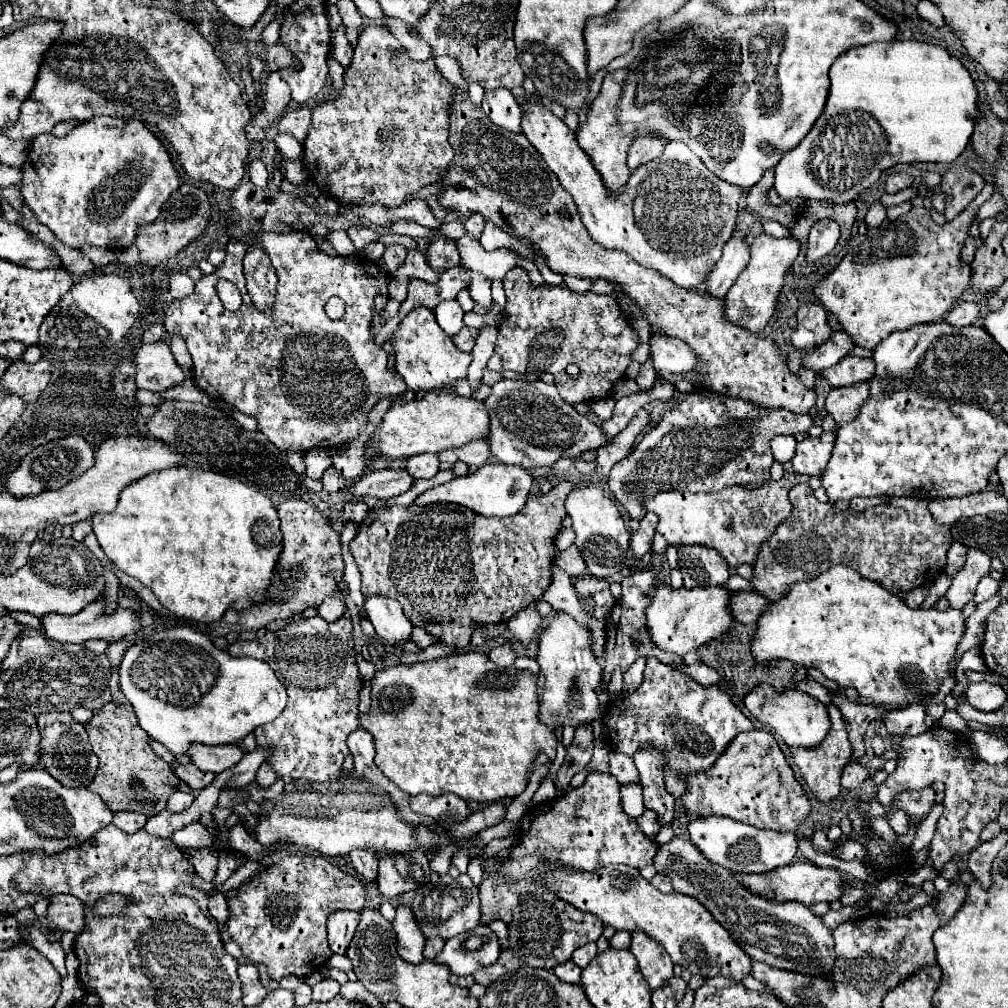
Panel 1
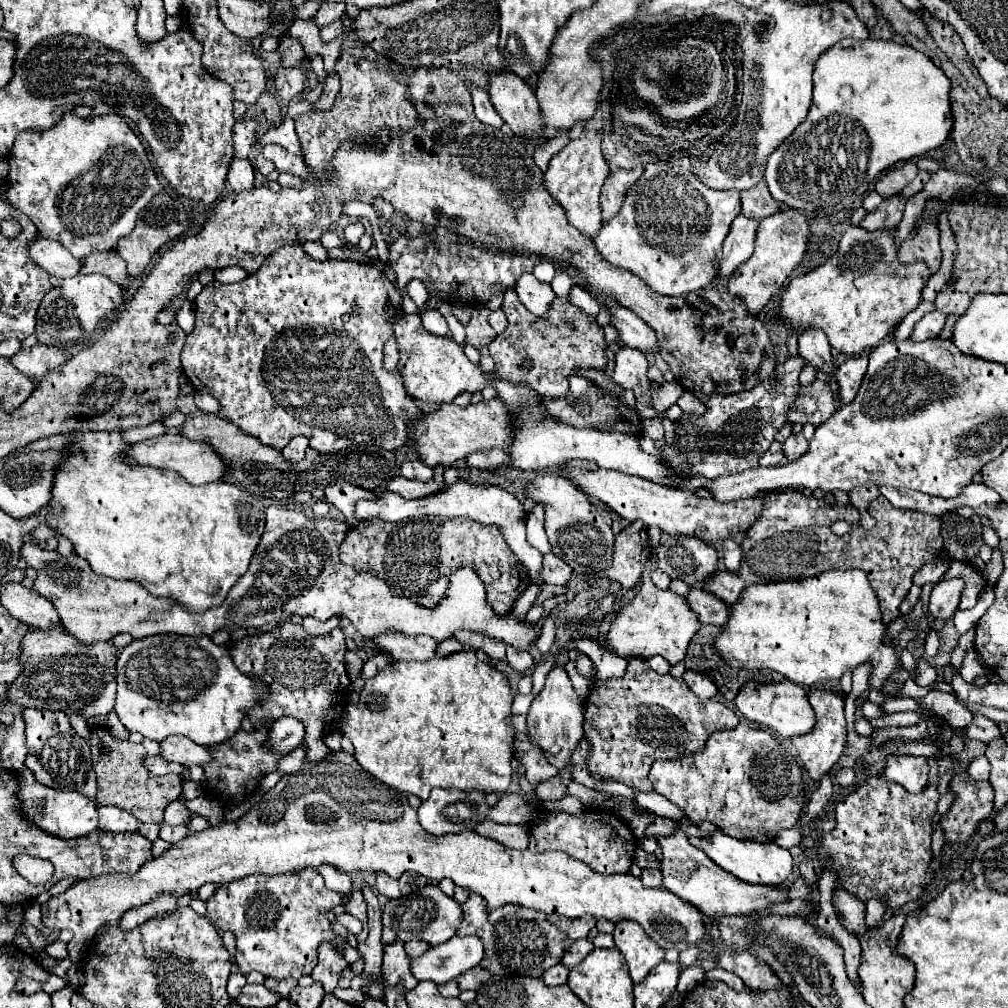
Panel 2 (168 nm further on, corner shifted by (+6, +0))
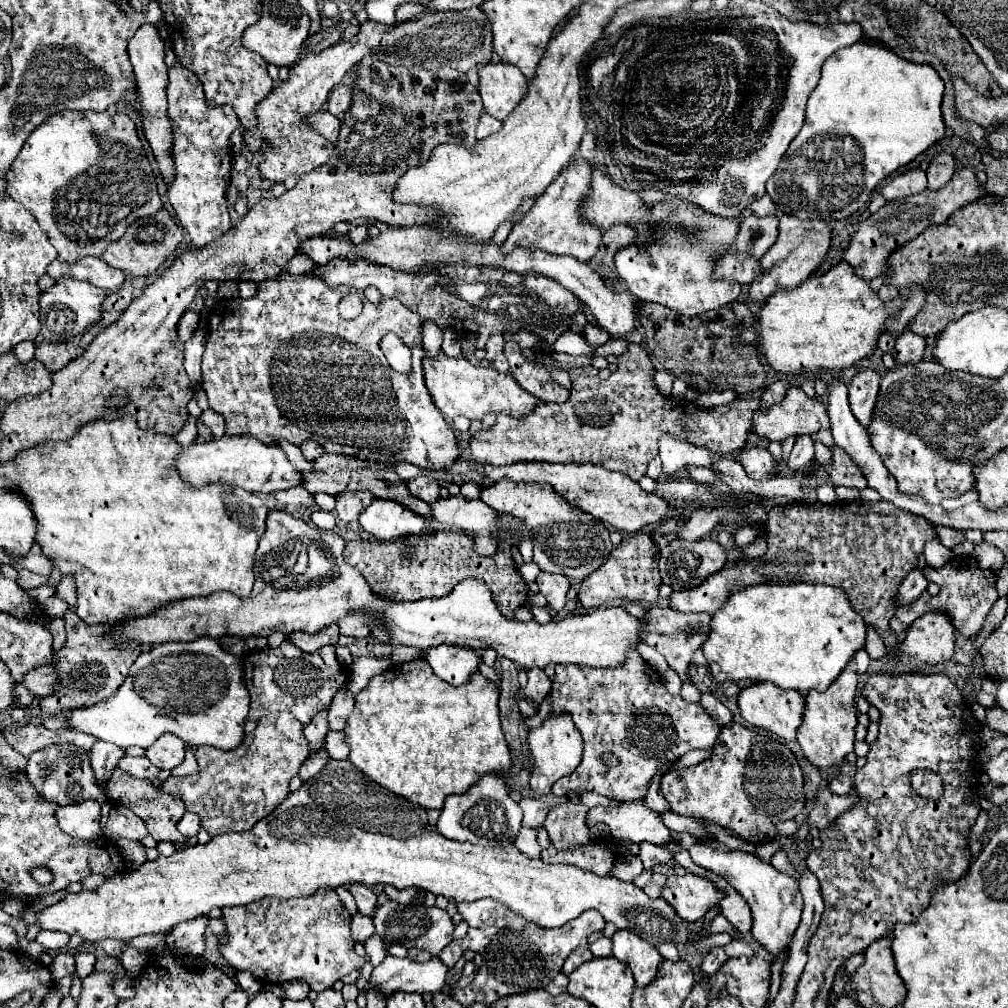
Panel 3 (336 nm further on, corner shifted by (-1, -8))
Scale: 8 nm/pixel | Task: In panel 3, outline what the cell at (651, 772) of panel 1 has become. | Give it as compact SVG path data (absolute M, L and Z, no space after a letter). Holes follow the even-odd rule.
M687 873L683 877L667 877L661 897L673 905L677 915L689 923L701 921L711 909L721 909L725 891L707 877Z

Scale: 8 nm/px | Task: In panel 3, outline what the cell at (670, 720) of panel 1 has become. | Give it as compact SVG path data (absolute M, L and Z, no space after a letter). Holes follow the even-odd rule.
M629 653L623 667L615 669L603 669L603 667L587 667L587 665L557 665L555 667L555 679L553 679L553 713L567 711L573 715L573 721L577 729L583 735L585 749L583 759L579 767L557 781L553 785L553 793L563 797L569 791L595 791L599 795L617 799L617 801L637 801L647 795L649 783L657 769L661 769L665 763L673 763L681 755L685 755L691 749L711 749L721 735L721 725L717 725L709 713L701 707L701 703L689 703L681 695L669 695L663 681L659 681L657 671L653 671L647 663L643 663L639 653ZM613 753L619 763L615 767L607 767L603 763L603 755Z

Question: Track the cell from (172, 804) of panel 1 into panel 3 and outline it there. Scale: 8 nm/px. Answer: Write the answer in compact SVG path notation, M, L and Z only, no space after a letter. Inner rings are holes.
M187 811L187 813L181 817L177 829L179 829L185 837L195 837L197 831L201 829L201 821L199 821L199 817L197 817L195 813L189 813L189 811Z

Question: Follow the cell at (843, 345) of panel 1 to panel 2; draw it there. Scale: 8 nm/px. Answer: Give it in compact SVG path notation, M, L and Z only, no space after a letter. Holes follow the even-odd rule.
M790 357L786 363L774 369L774 377L770 377L770 381L762 381L762 385L756 385L750 391L734 395L712 395L706 401L706 415L694 417L684 413L680 419L684 427L676 427L680 447L666 445L662 449L666 463L678 475L700 473L708 479L756 469L760 455L772 445L774 435L786 423L788 405L798 395L798 375L804 365L806 361L802 357Z

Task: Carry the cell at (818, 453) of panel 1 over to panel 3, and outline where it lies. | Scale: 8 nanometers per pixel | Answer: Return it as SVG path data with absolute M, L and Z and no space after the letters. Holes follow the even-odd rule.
M799 435L793 445L787 465L793 471L801 471L801 469L805 469L805 465L809 465L811 459L813 459L813 439L809 435Z

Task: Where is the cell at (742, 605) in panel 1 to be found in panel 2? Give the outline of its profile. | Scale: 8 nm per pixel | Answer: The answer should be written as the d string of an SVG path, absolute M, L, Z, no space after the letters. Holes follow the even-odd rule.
M692 589L684 593L686 605L698 615L700 623L712 623L712 625L722 625L728 619L728 605L724 605L718 597L712 597L706 591Z

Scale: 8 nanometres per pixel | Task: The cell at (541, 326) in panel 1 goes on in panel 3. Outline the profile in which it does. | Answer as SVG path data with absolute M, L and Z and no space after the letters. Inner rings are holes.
M507 341L505 343L505 349L503 349L503 355L507 357L509 361L509 367L511 367L511 373L513 377L517 379L517 383L529 391L533 397L537 397L539 401L553 401L553 403L565 403L569 399L569 391L565 387L561 387L559 383L555 383L551 379L551 373L553 371L569 371L573 367L589 367L593 357L573 357L573 355L565 355L565 353L557 353L557 351L551 351L551 353L541 353L541 351L535 351L535 361L529 361L523 353L521 353L521 347L519 343L515 341Z

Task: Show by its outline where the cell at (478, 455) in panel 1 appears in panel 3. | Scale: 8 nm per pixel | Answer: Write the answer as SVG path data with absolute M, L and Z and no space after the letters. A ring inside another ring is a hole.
M521 461L521 463L513 463L513 465L503 465L503 467L485 465L485 475L493 483L497 483L501 479L547 483L557 493L561 493L571 505L577 505L585 513L593 515L595 519L599 519L603 523L609 523L611 527L615 527L617 531L623 531L623 533L649 531L655 523L661 523L671 511L671 507L665 499L643 491L635 481L631 481L623 473L607 471L607 469L591 465L591 463L561 465L561 463L545 463L545 461Z

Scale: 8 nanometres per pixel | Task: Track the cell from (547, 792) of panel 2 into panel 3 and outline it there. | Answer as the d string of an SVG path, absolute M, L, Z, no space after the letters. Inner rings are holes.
M569 799L547 813L545 829L557 849L569 849L573 845L585 845L591 841L591 831L585 825L585 813L587 807L579 807Z

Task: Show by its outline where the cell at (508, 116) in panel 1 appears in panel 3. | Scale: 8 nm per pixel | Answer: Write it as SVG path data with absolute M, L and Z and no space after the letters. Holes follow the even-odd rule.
M483 113L481 121L479 121L479 127L477 127L477 139L485 139L485 137L497 133L499 129L501 129L501 121L491 117L489 113Z

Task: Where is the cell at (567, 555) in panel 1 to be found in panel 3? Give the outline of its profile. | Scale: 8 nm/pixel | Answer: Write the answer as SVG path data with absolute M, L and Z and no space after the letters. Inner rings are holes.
M541 571L535 583L537 583L537 587L539 587L539 593L547 599L551 611L553 611L553 613L559 613L559 611L565 607L565 595L567 595L567 591L569 591L569 587L571 587L569 577L559 575L559 573Z

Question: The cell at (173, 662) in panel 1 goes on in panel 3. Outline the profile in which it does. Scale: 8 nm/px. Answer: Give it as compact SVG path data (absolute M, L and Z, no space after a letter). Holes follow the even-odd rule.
M201 637L191 643L161 643L153 645L151 651L141 653L129 671L127 681L117 693L103 703L93 707L77 709L69 715L69 727L95 735L97 739L109 741L119 747L151 747L161 735L173 733L181 737L193 751L201 745L231 751L243 741L243 725L249 713L249 693L243 681L241 657L225 651L215 639Z

